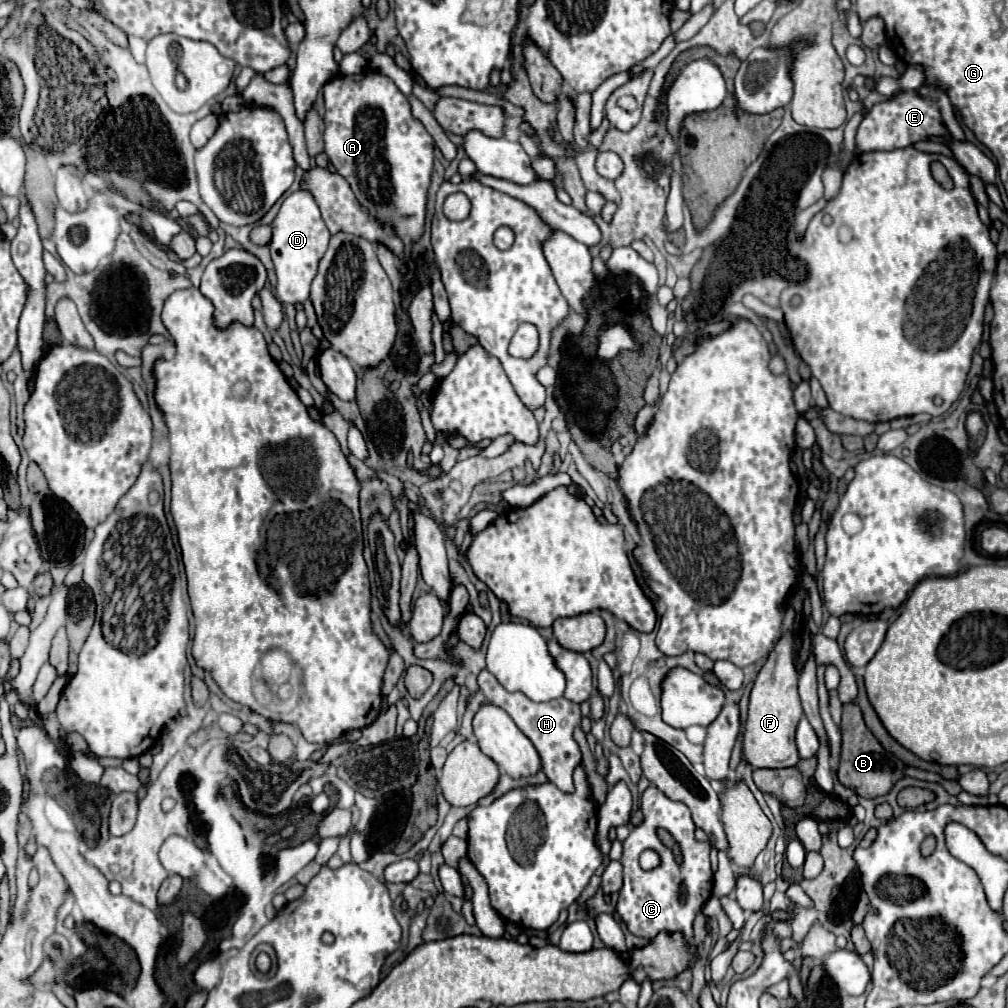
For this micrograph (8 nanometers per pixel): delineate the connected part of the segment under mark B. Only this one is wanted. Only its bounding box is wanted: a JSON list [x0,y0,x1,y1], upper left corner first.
[839,703,905,799]

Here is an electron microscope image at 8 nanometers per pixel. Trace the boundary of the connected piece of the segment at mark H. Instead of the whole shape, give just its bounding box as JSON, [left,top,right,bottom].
[477,669,581,793]

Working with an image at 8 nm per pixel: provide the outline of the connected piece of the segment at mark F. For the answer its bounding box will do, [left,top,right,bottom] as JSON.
[743,637,801,769]

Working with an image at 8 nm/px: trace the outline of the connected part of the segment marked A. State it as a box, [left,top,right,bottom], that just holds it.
[323,71,433,241]

